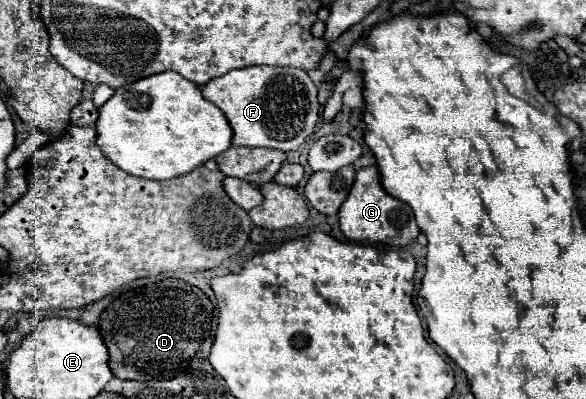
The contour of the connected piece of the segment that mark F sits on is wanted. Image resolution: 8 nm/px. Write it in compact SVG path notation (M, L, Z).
M248 66L230 70L202 86L202 94L226 114L234 130L234 146L262 146L284 152L298 150L314 132L322 114L322 106L318 104L318 86L308 72L300 68Z

